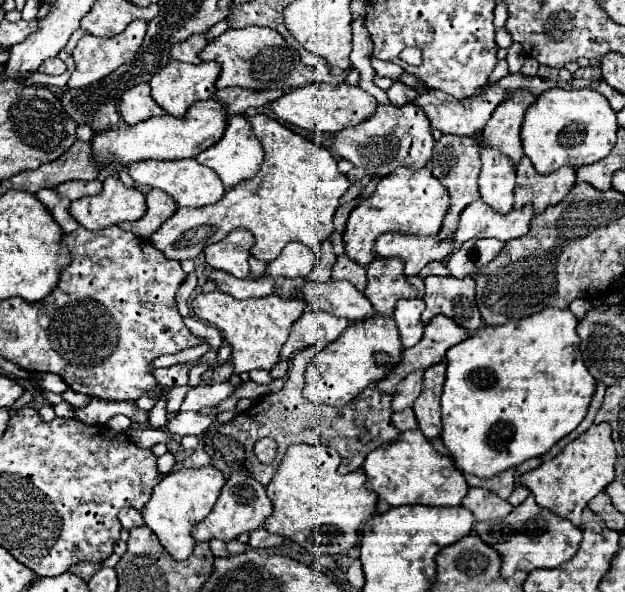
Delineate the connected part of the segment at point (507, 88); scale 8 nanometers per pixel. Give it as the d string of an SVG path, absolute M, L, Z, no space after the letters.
M514 73L514 75L506 75L504 79L500 79L496 85L488 85L480 95L472 97L472 99L464 99L464 101L456 101L454 97L442 93L442 91L434 91L430 89L428 93L424 95L418 95L414 105L418 105L426 117L430 119L432 123L432 129L440 129L442 133L450 133L450 135L464 135L464 137L470 137L474 131L482 129L488 119L492 117L494 109L506 99L510 97L516 89L528 89L532 91L534 95L540 95L544 91L548 91L550 87L564 87L566 83L560 81L560 83L554 83L554 81L548 81L548 79L542 79L542 77L524 77L522 73Z

